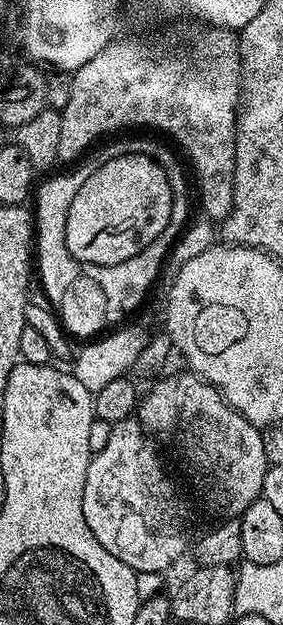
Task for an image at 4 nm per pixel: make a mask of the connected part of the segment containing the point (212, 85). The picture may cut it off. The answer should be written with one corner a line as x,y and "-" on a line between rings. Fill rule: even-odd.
186,19
183,20
181,23
170,23
167,24
165,27
158,27
155,28
153,31
146,31
143,32
141,35
127,35
125,37
120,37
116,41
112,41
108,43
104,47
104,51
100,51
100,55
95,55
93,59
88,59
88,63
84,63
84,67
80,67
77,69
76,72
72,75
72,95
68,99
68,107
64,107
60,110
62,114
62,122
60,123
60,151
58,152
58,160
59,162
65,163
65,161
70,161
66,163
74,163
79,160
97,142
99,139
97,137
102,137
105,133
114,133
117,129
126,129
129,125
147,125
150,129
159,129
162,133
167,133
170,137
175,137
178,140
177,148
181,150
183,154
184,152
190,156
190,161
194,164
194,169
198,172
198,181
202,184
202,209
207,218
211,222
214,223
221,223
226,220
226,217
232,211
232,203
234,202
234,164
236,163
236,127
238,126
238,106
240,104
240,98
242,96
242,60
240,59
240,51
238,50
238,39
237,36
229,29
222,29
219,25
207,25
197,19

